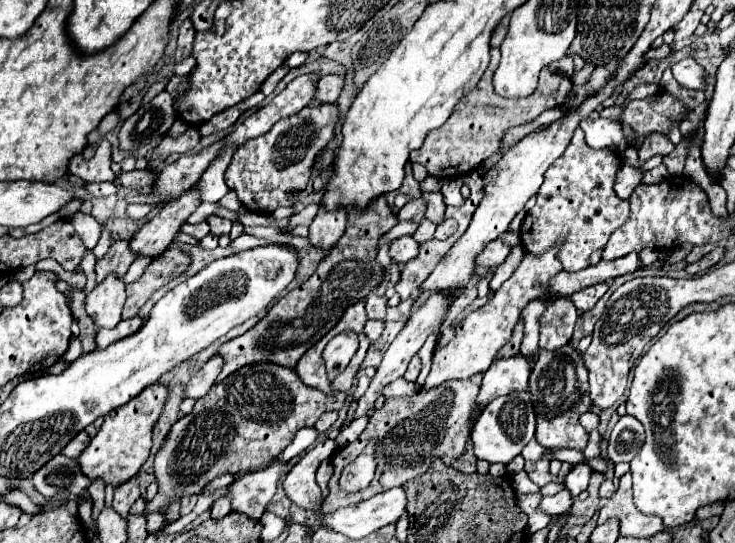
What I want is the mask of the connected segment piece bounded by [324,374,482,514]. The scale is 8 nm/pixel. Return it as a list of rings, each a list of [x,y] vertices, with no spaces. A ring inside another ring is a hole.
[[[474,374],[474,378],[466,380],[452,380],[444,382],[444,386],[436,386],[436,390],[418,390],[410,398],[386,398],[382,408],[374,410],[370,416],[370,422],[366,430],[358,436],[358,440],[336,448],[332,454],[332,466],[334,474],[328,482],[328,496],[324,498],[324,514],[334,512],[338,508],[358,504],[362,500],[368,500],[370,496],[378,492],[386,492],[394,486],[404,486],[408,480],[422,476],[436,458],[442,458],[446,466],[452,466],[462,452],[466,442],[470,440],[470,428],[476,418],[476,396],[482,384],[482,374]],[[370,442],[376,444],[374,456],[376,456],[376,476],[370,482],[368,488],[346,494],[338,488],[338,478],[342,468],[352,462]]]

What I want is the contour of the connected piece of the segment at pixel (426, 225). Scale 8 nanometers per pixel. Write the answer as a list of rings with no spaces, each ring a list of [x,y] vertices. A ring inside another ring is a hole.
[[[424,218],[424,220],[420,222],[420,226],[418,226],[418,230],[414,232],[414,238],[416,238],[418,242],[424,242],[424,240],[428,240],[428,238],[434,236],[434,230],[436,230],[436,224]]]

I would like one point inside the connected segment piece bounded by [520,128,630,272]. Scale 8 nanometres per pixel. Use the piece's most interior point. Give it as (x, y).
(577, 205)

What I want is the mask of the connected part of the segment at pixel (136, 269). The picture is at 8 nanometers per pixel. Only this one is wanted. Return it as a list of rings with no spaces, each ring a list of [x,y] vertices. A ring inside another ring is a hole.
[[[147,256],[137,257],[129,267],[128,272],[122,277],[123,282],[129,284],[136,281],[143,274],[151,261],[152,258]]]

